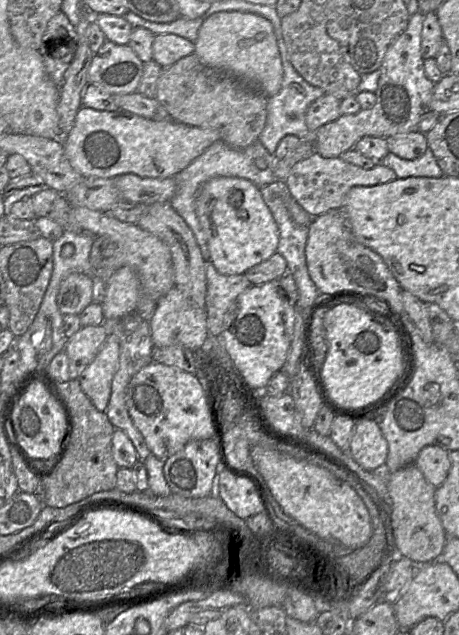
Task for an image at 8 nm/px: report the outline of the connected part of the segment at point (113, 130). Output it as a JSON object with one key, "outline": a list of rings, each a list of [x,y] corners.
{"outline":[[[81,106],[62,143],[70,165],[83,177],[115,178],[130,173],[146,178],[168,178],[181,172],[212,143],[220,139],[221,134],[216,129],[189,126],[172,119],[155,121],[122,109],[99,111]]]}

